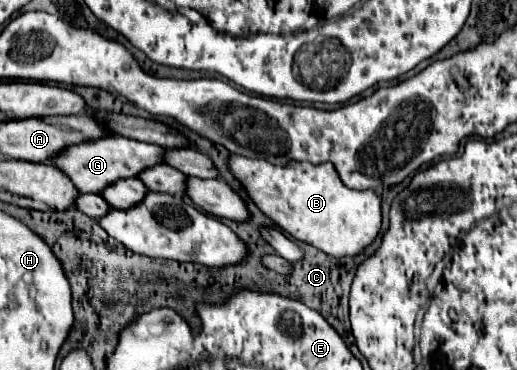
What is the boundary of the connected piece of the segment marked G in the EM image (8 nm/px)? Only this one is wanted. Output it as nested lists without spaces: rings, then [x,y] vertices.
[[[111,136],[111,138],[103,138],[99,142],[71,146],[65,152],[61,152],[61,156],[55,156],[55,160],[51,160],[51,162],[57,168],[63,168],[67,172],[67,176],[71,176],[73,184],[83,194],[99,194],[107,186],[115,184],[117,180],[137,178],[143,170],[163,164],[165,162],[163,154],[165,154],[163,148],[159,148],[157,144],[147,144],[147,142],[139,142],[139,140],[131,140],[131,138],[123,138],[123,136]]]

